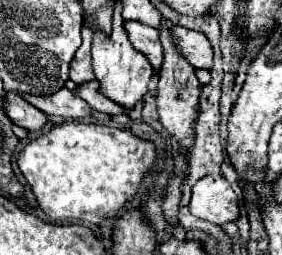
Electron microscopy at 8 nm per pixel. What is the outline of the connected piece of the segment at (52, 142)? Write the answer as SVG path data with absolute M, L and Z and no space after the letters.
M64 121L54 125L50 131L44 131L40 137L28 141L28 145L24 145L24 149L18 153L18 167L32 187L38 207L58 223L64 219L82 219L90 223L114 219L118 211L128 203L128 199L136 195L144 175L154 169L154 165L156 149L152 143L134 137L130 131L84 121Z

